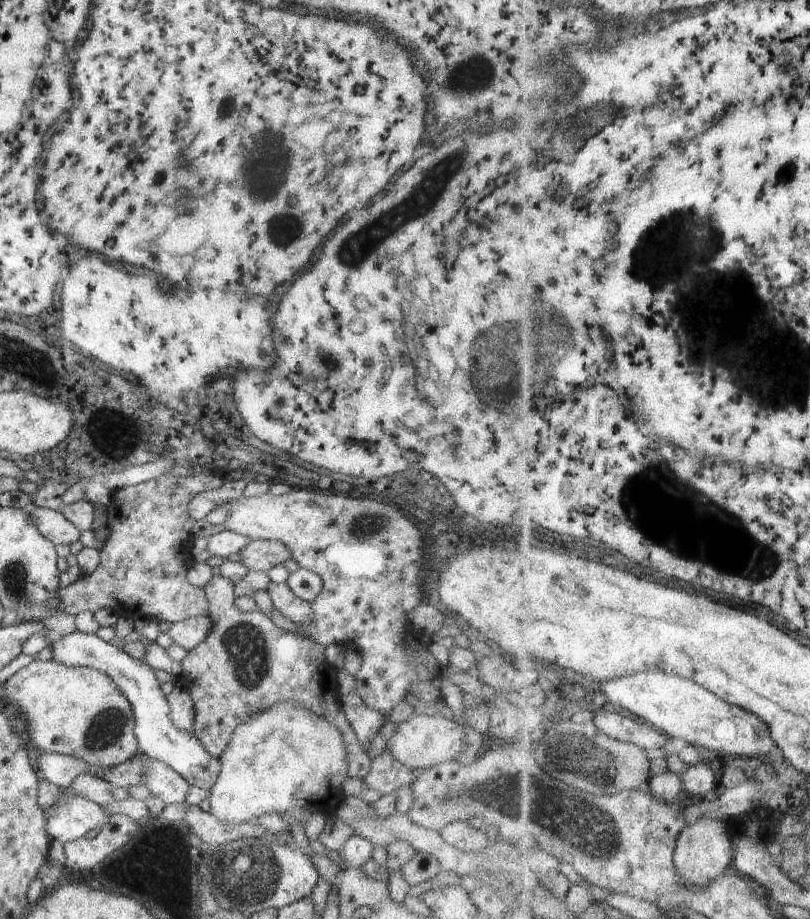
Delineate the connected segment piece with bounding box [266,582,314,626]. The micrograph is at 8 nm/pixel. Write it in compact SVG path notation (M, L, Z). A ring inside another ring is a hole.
M270 582L266 592L276 610L289 618L295 625L310 626L310 622L314 620L312 606L309 602L298 598L286 583L276 584Z

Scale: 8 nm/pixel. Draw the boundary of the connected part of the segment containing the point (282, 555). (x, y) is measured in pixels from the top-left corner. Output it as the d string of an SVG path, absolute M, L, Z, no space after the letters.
M252 540L236 557L249 570L267 572L291 558L290 550L282 542L272 540Z

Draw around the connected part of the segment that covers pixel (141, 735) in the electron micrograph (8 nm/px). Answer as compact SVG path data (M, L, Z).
M75 630L64 636L53 634L50 637L50 644L48 644L52 652L52 661L70 668L90 667L98 669L102 674L106 674L108 678L114 680L118 690L131 704L135 718L134 736L138 740L139 751L144 752L146 756L150 756L154 760L158 760L158 762L164 762L172 770L176 770L190 786L195 785L210 792L216 784L220 772L220 759L210 756L195 736L190 736L184 730L178 730L172 724L168 702L160 690L160 682L156 679L152 668L146 663L128 656L121 648L100 639L96 633L84 633Z

